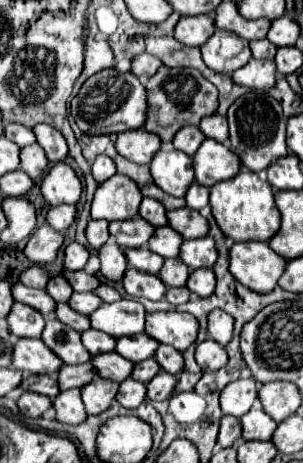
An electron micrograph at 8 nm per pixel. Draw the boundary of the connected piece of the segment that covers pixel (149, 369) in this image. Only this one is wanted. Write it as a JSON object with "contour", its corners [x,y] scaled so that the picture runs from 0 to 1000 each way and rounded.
{"contour":[[[475,775],[469,784],[442,788],[442,810],[436,819],[462,819],[469,827],[488,827],[495,819],[508,819],[528,801],[528,788],[508,775]]]}

